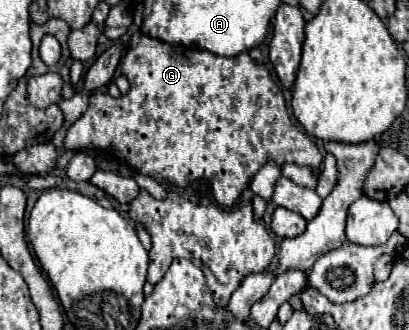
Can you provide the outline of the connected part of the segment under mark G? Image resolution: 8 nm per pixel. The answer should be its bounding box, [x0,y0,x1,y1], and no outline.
[65,33,323,207]

